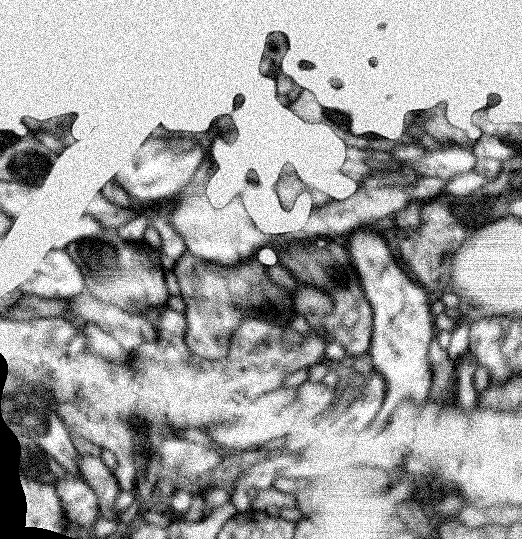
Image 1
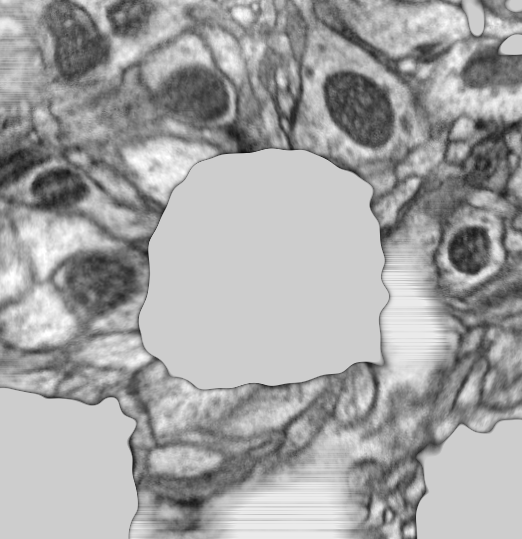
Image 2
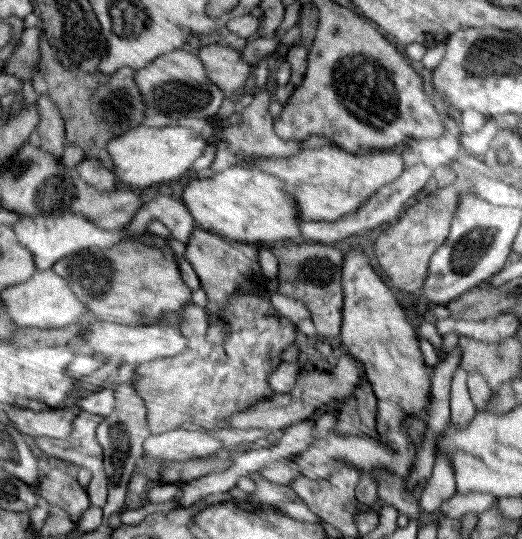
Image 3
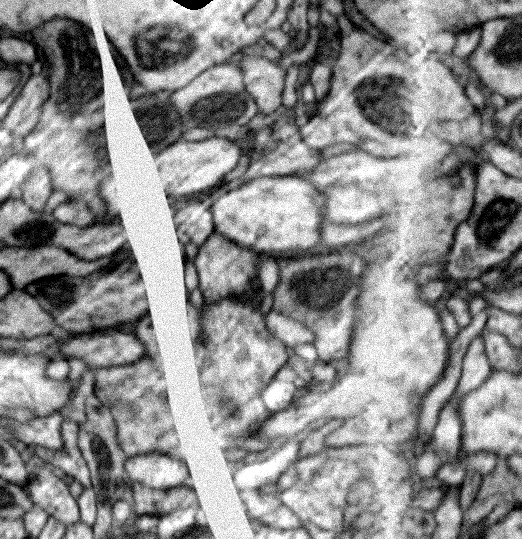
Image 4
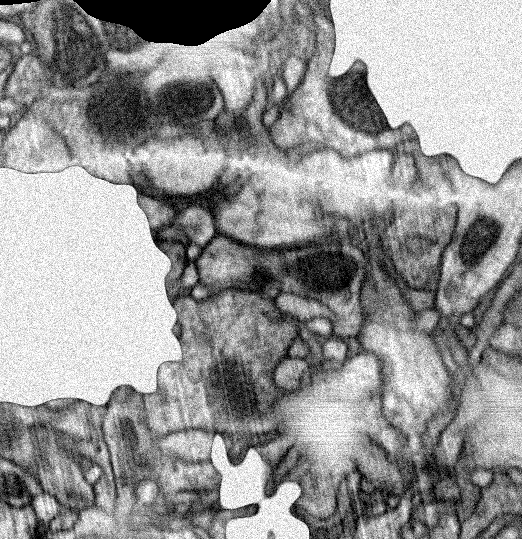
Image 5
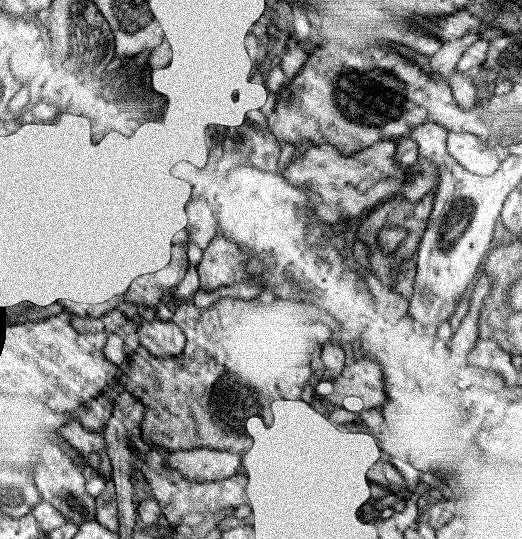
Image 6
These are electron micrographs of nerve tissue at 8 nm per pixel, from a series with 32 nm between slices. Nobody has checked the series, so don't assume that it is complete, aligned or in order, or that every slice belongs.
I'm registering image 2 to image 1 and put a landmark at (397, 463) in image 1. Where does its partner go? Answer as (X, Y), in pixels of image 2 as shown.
(386, 454)

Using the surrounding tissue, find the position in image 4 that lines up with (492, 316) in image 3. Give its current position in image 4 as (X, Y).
(519, 288)

